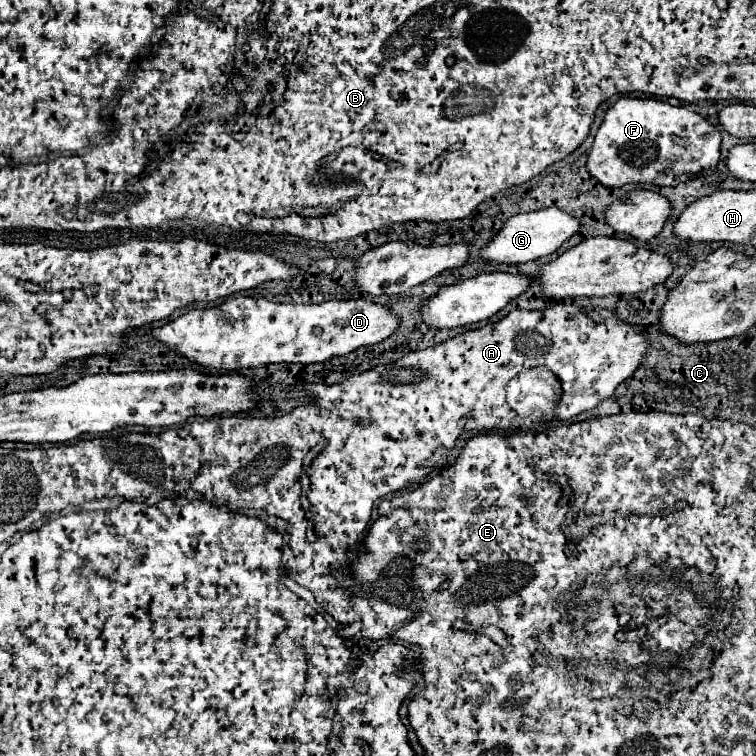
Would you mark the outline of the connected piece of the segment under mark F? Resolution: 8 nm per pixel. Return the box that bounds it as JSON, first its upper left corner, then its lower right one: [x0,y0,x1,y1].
[586,97,720,187]

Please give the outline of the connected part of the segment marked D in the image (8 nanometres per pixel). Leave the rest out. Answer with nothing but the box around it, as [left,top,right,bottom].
[152,295,398,371]

